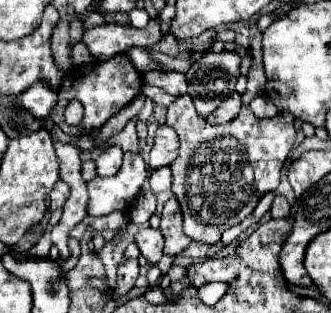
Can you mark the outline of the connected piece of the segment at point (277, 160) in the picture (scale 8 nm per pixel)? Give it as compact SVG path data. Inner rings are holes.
M180 95L168 107L168 121L166 123L180 137L180 153L178 153L176 161L170 165L170 169L172 169L172 179L174 179L172 193L178 199L182 217L184 217L184 233L194 241L216 245L228 227L238 225L244 217L248 217L254 211L256 203L260 201L260 197L264 193L272 193L280 185L280 171L282 171L286 157L296 141L294 117L292 117L292 113L280 111L276 117L258 119L248 105L242 105L238 117L232 119L230 123L210 125L210 123L206 123L204 117L200 117L200 113L196 113L196 109L192 105L192 97ZM214 139L222 141L222 143L210 145L210 147L198 147L198 145L206 145L208 141L214 141ZM232 139L236 139L236 145L230 143Z

